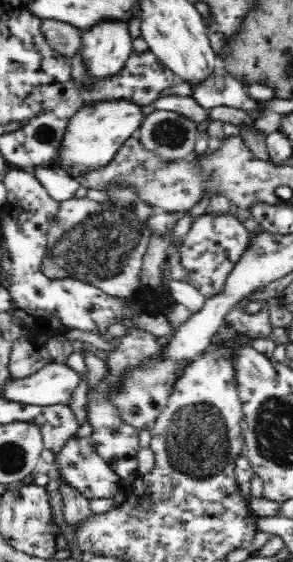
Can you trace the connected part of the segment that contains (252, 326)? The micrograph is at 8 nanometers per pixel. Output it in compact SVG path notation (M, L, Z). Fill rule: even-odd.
M247 295L229 314L225 315L225 324L231 325L236 334L249 335L249 339L269 339L269 334L273 330L273 326L269 321L269 308L263 306L257 314L248 314L243 309L249 302L250 296Z

